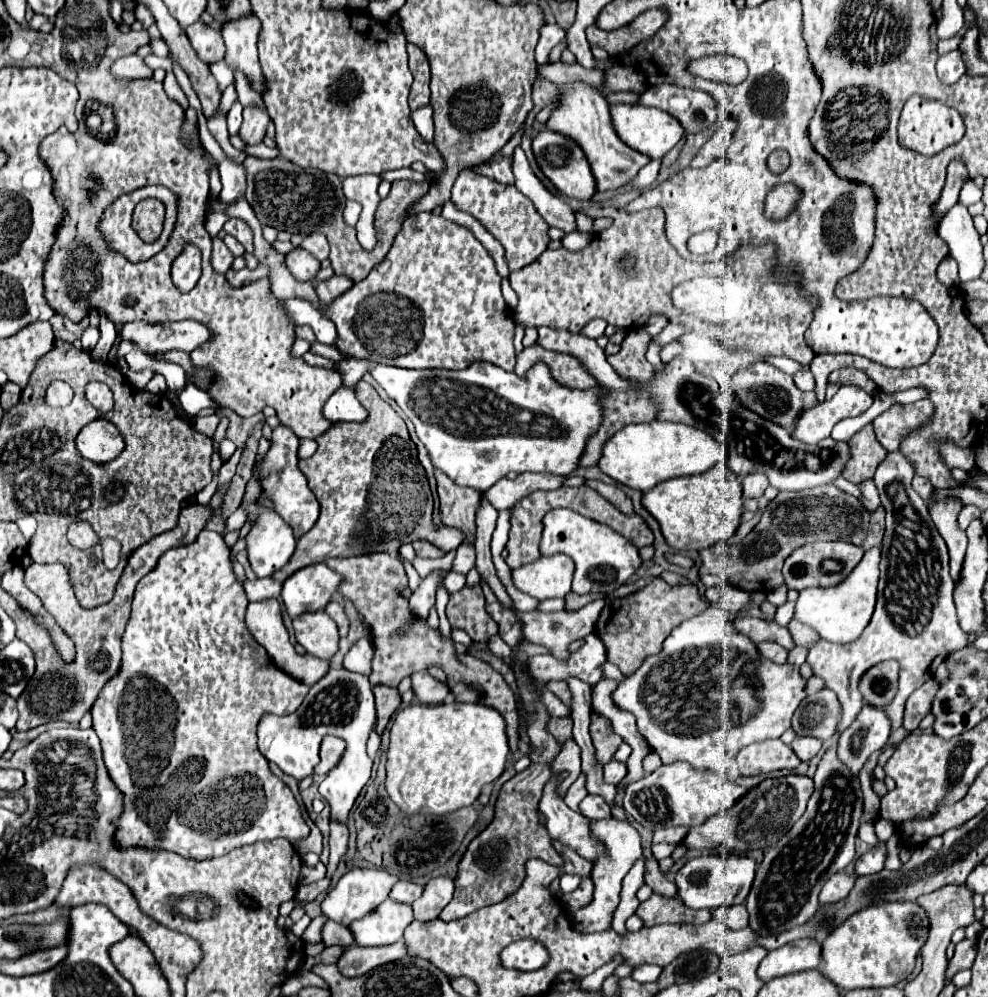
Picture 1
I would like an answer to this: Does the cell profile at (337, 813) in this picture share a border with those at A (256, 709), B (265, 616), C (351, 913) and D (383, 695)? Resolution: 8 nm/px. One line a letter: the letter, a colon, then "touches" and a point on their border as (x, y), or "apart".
A: touches (278, 715)
B: touches (321, 677)
C: apart
D: touches (374, 702)

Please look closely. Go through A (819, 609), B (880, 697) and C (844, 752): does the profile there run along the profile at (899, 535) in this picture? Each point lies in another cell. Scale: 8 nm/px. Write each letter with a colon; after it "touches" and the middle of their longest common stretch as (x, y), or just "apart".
A: touches (863, 629)
B: touches (873, 667)
C: touches (854, 720)

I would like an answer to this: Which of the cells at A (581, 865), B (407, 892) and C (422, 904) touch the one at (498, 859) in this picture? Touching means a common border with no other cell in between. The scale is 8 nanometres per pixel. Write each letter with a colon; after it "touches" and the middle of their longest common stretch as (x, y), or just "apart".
A: touches (559, 854)
B: apart
C: touches (450, 900)

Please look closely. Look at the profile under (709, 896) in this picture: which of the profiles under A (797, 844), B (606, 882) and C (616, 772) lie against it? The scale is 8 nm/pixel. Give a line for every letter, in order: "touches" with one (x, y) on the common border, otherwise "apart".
A: touches (752, 884)
B: apart
C: apart

